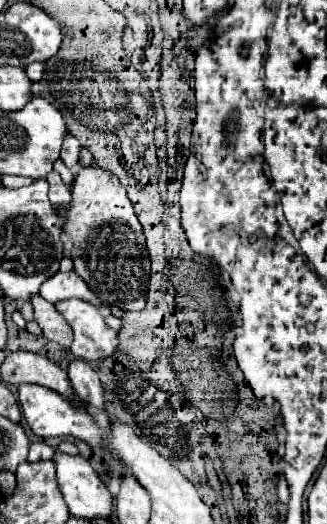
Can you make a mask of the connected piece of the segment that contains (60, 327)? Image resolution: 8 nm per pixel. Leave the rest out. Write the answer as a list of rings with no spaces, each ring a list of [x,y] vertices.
[[[38,295],[32,299],[32,305],[34,305],[34,319],[40,325],[42,335],[62,347],[70,347],[72,345],[72,327],[56,311],[56,307]]]

